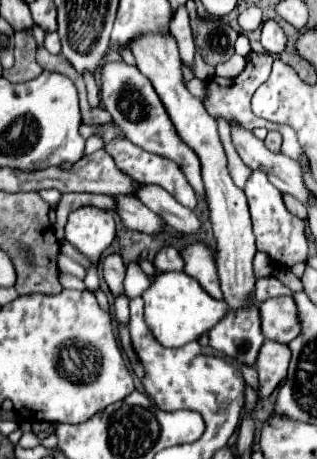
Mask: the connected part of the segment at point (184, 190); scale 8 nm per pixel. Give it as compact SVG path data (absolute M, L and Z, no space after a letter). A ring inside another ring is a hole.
M117 135L113 141L109 141L109 143L105 145L105 151L113 157L113 161L117 161L117 167L119 167L123 173L127 173L129 177L133 177L135 181L155 183L155 185L167 189L167 191L169 191L179 203L183 203L185 207L195 207L195 203L197 203L195 191L193 191L193 187L189 185L189 181L187 181L187 177L183 175L183 171L181 171L173 161L169 161L169 159L161 157L161 155L149 153L149 151L145 151L145 149L133 145L133 143L129 143L123 135Z

